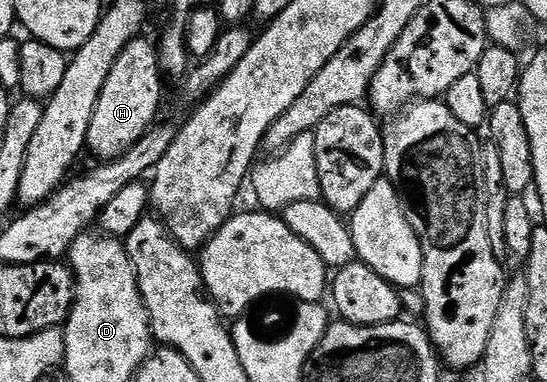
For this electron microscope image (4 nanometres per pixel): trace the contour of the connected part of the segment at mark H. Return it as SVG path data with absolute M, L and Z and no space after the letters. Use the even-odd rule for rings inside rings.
M143 35L132 39L132 43L120 51L120 59L116 59L108 80L104 82L104 91L100 91L100 103L96 103L96 111L92 111L86 149L102 157L98 159L103 162L124 155L159 120L164 74L158 61L158 45L150 42L148 37Z

